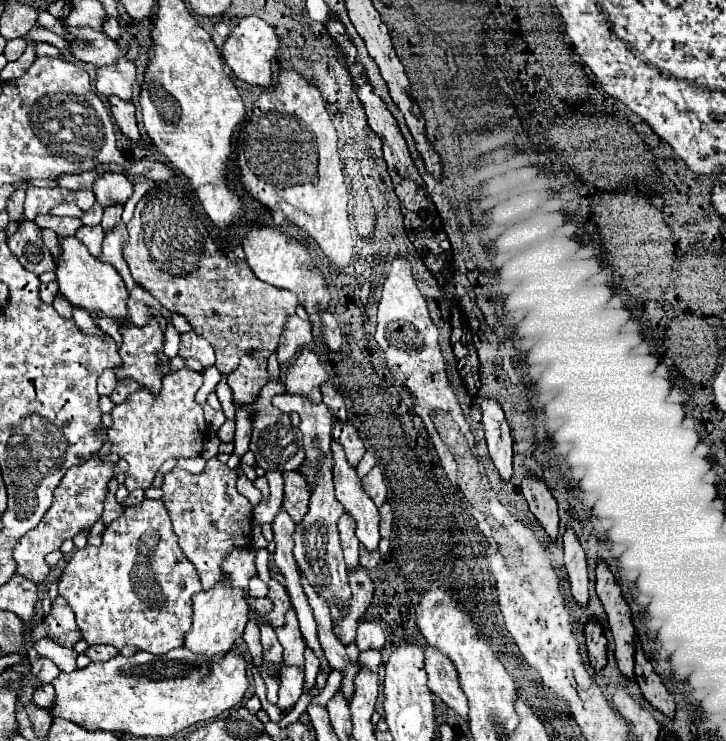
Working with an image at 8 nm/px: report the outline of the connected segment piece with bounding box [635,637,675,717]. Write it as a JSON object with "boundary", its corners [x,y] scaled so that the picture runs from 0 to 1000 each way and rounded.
{"boundary":[[[875,860],[875,916],[883,927],[886,941],[910,962],[927,968],[930,965],[930,946],[927,938],[921,935],[921,930],[916,927],[913,916],[908,908],[902,908],[899,897],[894,895],[894,889],[888,887],[880,860]]]}

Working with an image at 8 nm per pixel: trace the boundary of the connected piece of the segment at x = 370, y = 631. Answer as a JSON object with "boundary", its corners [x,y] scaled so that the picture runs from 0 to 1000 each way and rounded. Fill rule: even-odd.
{"boundary":[[[497,838],[492,849],[492,873],[494,879],[508,879],[508,876],[528,876],[530,870],[530,854],[528,849],[514,841],[514,838]]]}

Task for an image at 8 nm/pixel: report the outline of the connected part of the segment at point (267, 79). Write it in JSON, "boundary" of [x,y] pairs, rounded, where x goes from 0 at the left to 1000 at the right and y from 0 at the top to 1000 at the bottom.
{"boundary":[[[337,23],[313,47],[304,74],[326,107],[346,112],[346,115],[357,115],[357,117],[371,117],[373,115],[373,82],[379,80],[382,66],[384,66],[384,53],[379,50],[376,36],[371,36],[357,23]]]}

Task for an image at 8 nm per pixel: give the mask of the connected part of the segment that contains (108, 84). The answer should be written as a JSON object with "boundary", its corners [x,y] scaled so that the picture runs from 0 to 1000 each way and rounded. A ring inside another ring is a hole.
{"boundary":[[[164,77],[156,88],[134,93],[131,120],[145,131],[161,128],[161,131],[178,136],[183,128],[183,123],[180,123],[183,109],[186,109],[186,88],[178,80]]]}

